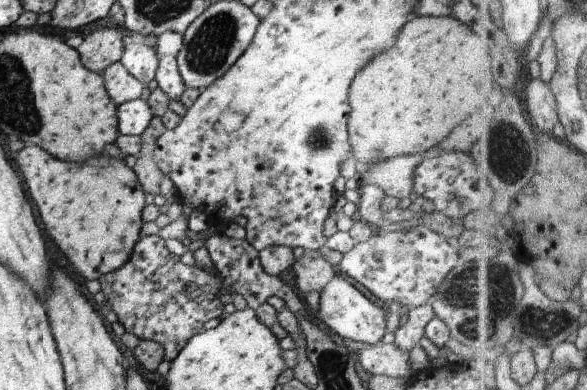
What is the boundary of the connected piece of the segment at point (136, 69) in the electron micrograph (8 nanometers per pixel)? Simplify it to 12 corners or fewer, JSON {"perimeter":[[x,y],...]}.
{"perimeter":[[129,43],[121,63],[147,85],[155,78],[157,52],[143,43]]}

